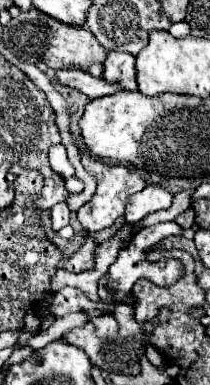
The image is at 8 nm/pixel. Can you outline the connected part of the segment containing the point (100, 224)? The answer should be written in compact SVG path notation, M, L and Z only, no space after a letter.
M82 152L82 164L86 168L86 172L96 180L96 192L94 196L90 198L90 202L86 202L76 214L78 214L78 220L80 224L88 230L88 232L98 232L98 230L104 230L104 228L110 228L120 216L124 216L124 206L126 206L126 200L128 196L144 190L146 182L142 180L142 176L138 172L132 172L128 170L126 166L110 166L110 164L104 164L100 160L96 160L92 154L88 152Z

